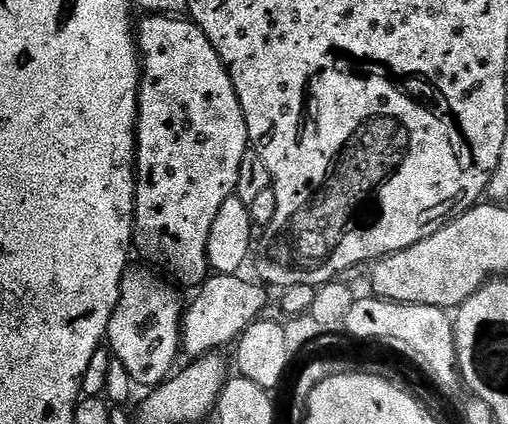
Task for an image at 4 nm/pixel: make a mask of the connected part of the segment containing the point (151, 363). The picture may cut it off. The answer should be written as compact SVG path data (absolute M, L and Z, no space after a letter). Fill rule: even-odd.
M132 265L123 274L119 304L107 329L106 341L112 355L129 372L132 383L154 388L176 369L175 357L181 354L185 302L175 295L176 287L164 281L154 269L139 266Z

